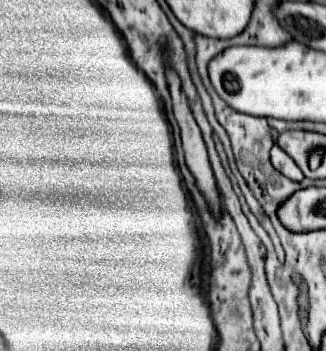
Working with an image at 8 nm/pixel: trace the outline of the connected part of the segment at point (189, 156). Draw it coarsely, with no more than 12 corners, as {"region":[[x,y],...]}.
{"region":[[165,68],[185,160],[219,216],[219,194],[201,130],[177,72]]}

